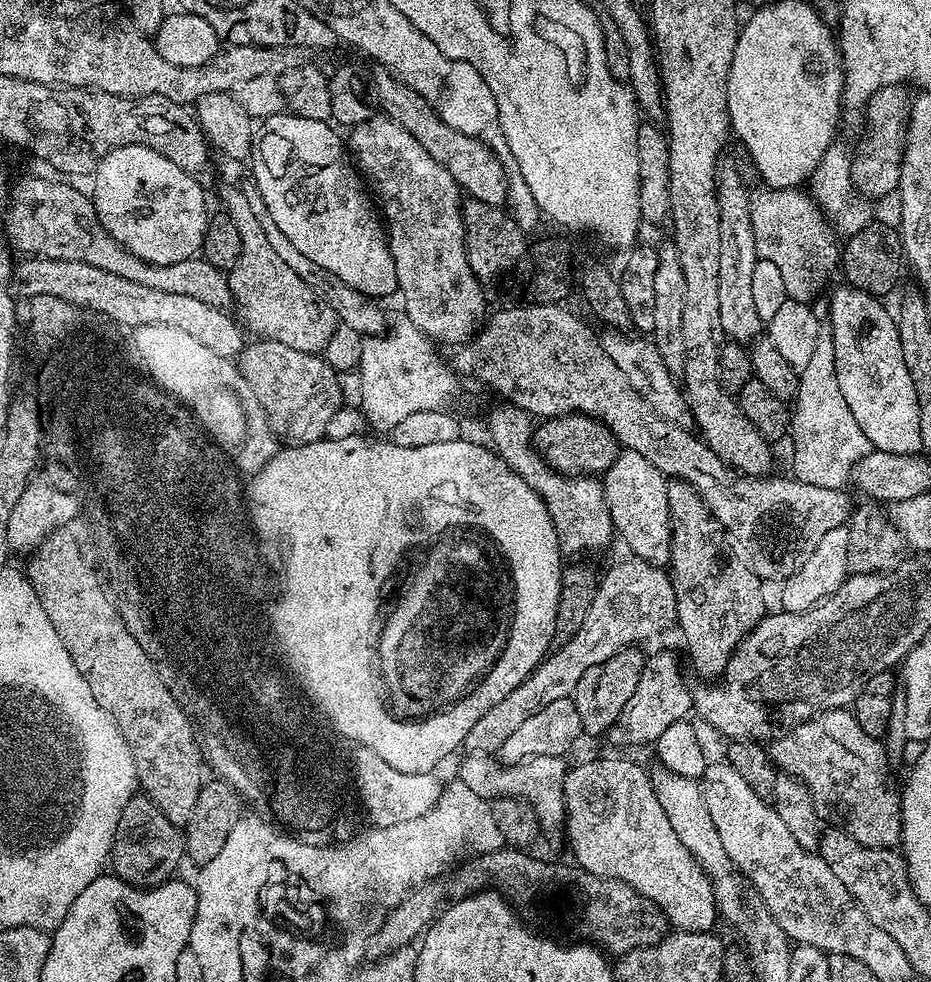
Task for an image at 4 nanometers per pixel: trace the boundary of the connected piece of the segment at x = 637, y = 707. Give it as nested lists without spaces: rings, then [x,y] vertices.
[[[656,652],[645,659],[642,678],[638,678],[638,686],[634,694],[630,694],[630,702],[626,702],[626,710],[622,710],[616,724],[608,729],[606,740],[620,748],[636,748],[639,744],[655,745],[657,738],[668,727],[684,720],[687,712],[691,713],[693,708],[694,696],[690,688],[688,692],[688,684],[680,673],[675,654]]]

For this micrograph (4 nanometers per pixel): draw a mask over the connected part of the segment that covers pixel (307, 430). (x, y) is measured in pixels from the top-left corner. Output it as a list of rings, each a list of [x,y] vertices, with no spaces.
[[[263,338],[257,339],[255,342],[257,344],[249,343],[240,352],[238,367],[250,382],[250,390],[254,390],[254,398],[258,398],[272,431],[288,446],[309,444],[325,439],[326,422],[330,422],[330,418],[334,418],[336,411],[342,407],[342,400],[340,400],[341,377],[325,362],[323,355],[294,350],[294,346],[282,346],[282,342]]]

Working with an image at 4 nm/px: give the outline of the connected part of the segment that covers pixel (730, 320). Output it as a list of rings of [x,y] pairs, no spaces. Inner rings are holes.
[[[721,159],[716,170],[716,197],[720,215],[718,234],[718,315],[722,317],[722,330],[732,342],[752,342],[761,335],[762,322],[752,296],[752,276],[757,257],[754,230],[749,212],[750,193],[744,186],[740,172],[728,161]]]

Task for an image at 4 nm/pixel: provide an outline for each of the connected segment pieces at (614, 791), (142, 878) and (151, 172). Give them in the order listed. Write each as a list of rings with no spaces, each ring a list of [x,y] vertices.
[[[588,760],[585,764],[569,767],[568,774],[564,778],[564,815],[566,817],[566,833],[568,832],[568,844],[572,847],[572,856],[577,860],[575,863],[581,869],[595,876],[609,876],[615,880],[625,880],[638,894],[650,898],[662,910],[662,914],[668,920],[673,929],[681,932],[711,932],[717,926],[718,913],[716,911],[716,899],[712,884],[708,881],[708,876],[700,868],[700,863],[682,846],[678,834],[674,834],[674,826],[670,826],[670,818],[666,818],[666,810],[658,802],[658,798],[652,789],[652,777],[640,764],[635,764],[632,760]]]
[[[133,796],[122,810],[116,836],[112,839],[111,871],[133,888],[156,888],[177,875],[176,867],[185,856],[185,833],[170,822],[170,818],[166,818],[166,814],[162,814],[147,796]]]
[[[131,144],[116,148],[97,166],[94,179],[96,185],[90,191],[96,205],[96,214],[102,226],[130,254],[142,258],[147,264],[173,264],[191,260],[200,252],[206,234],[210,207],[204,201],[204,192],[193,173],[182,170],[162,154],[146,146]]]

